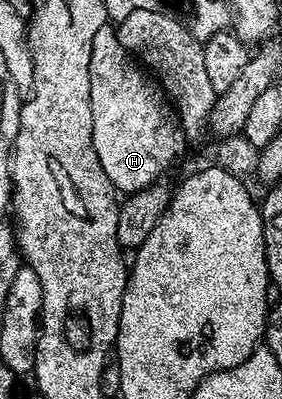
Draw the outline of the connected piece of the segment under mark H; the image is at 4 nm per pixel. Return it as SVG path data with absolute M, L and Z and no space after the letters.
M110 27L96 31L96 39L92 39L90 102L92 143L115 190L129 195L155 184L185 151L186 132L162 86L147 76Z

